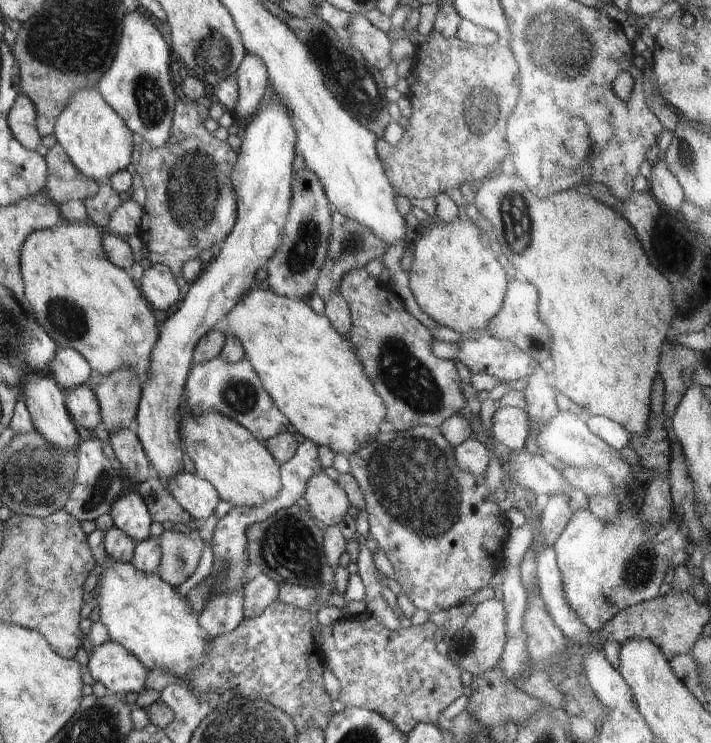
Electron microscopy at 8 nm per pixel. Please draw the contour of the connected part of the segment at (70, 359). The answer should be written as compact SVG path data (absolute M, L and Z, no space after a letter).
M58 348L56 357L49 365L57 386L67 391L84 385L93 372L88 362L72 348Z

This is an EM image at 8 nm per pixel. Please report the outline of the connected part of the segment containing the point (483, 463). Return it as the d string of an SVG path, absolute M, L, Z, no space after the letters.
M471 436L454 448L457 464L463 472L486 476L490 456L482 441Z

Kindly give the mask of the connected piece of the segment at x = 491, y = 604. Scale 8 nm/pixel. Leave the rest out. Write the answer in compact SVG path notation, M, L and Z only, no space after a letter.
M499 597L470 607L469 610L465 626L448 642L446 656L462 669L462 673L474 676L499 664L507 644L507 613Z

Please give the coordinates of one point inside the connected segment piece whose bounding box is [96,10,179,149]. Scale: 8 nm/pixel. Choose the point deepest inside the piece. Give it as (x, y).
(137, 87)

